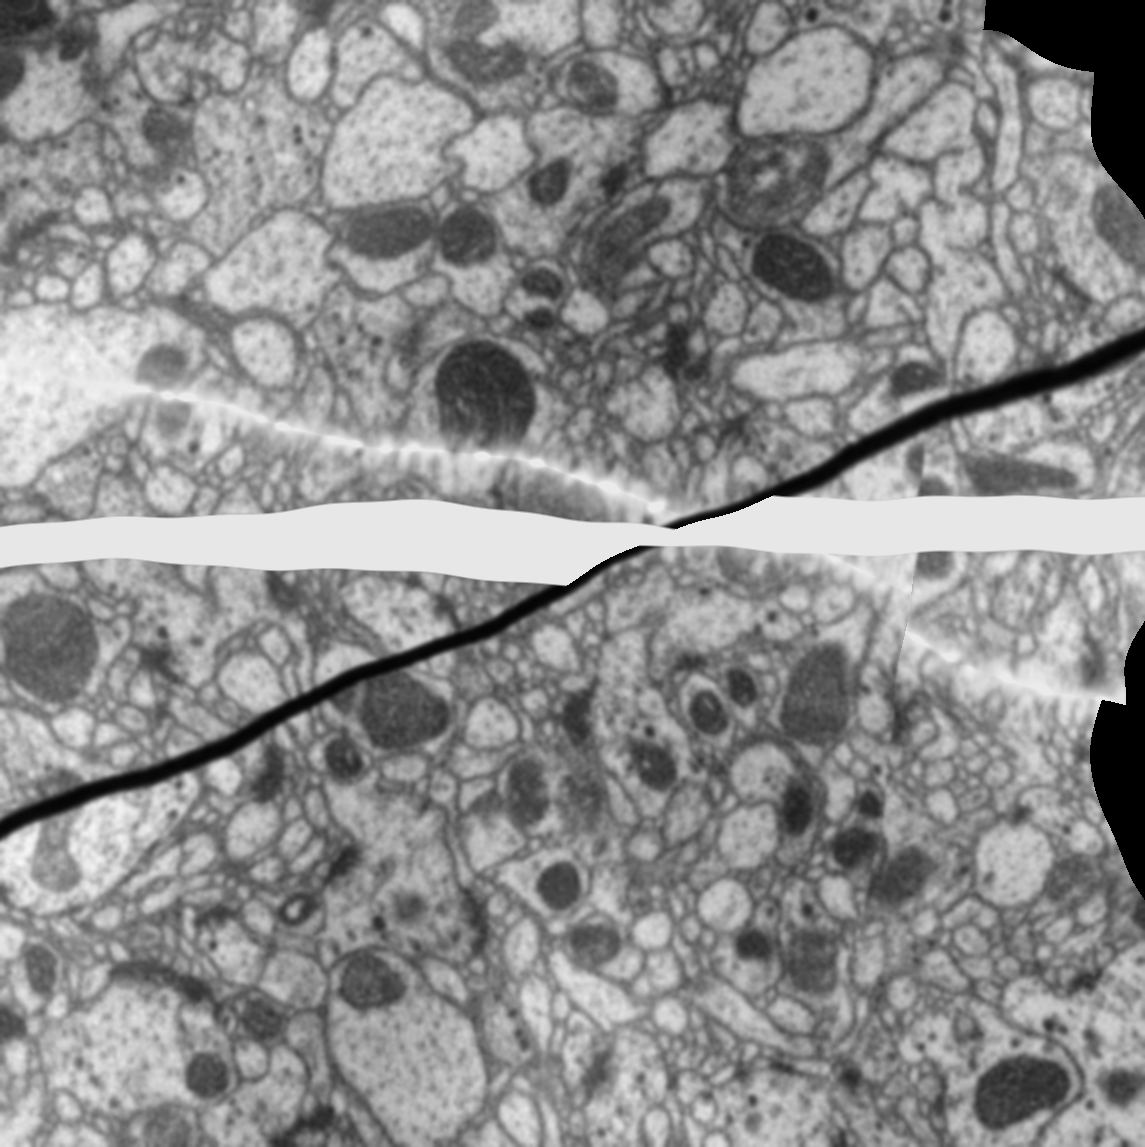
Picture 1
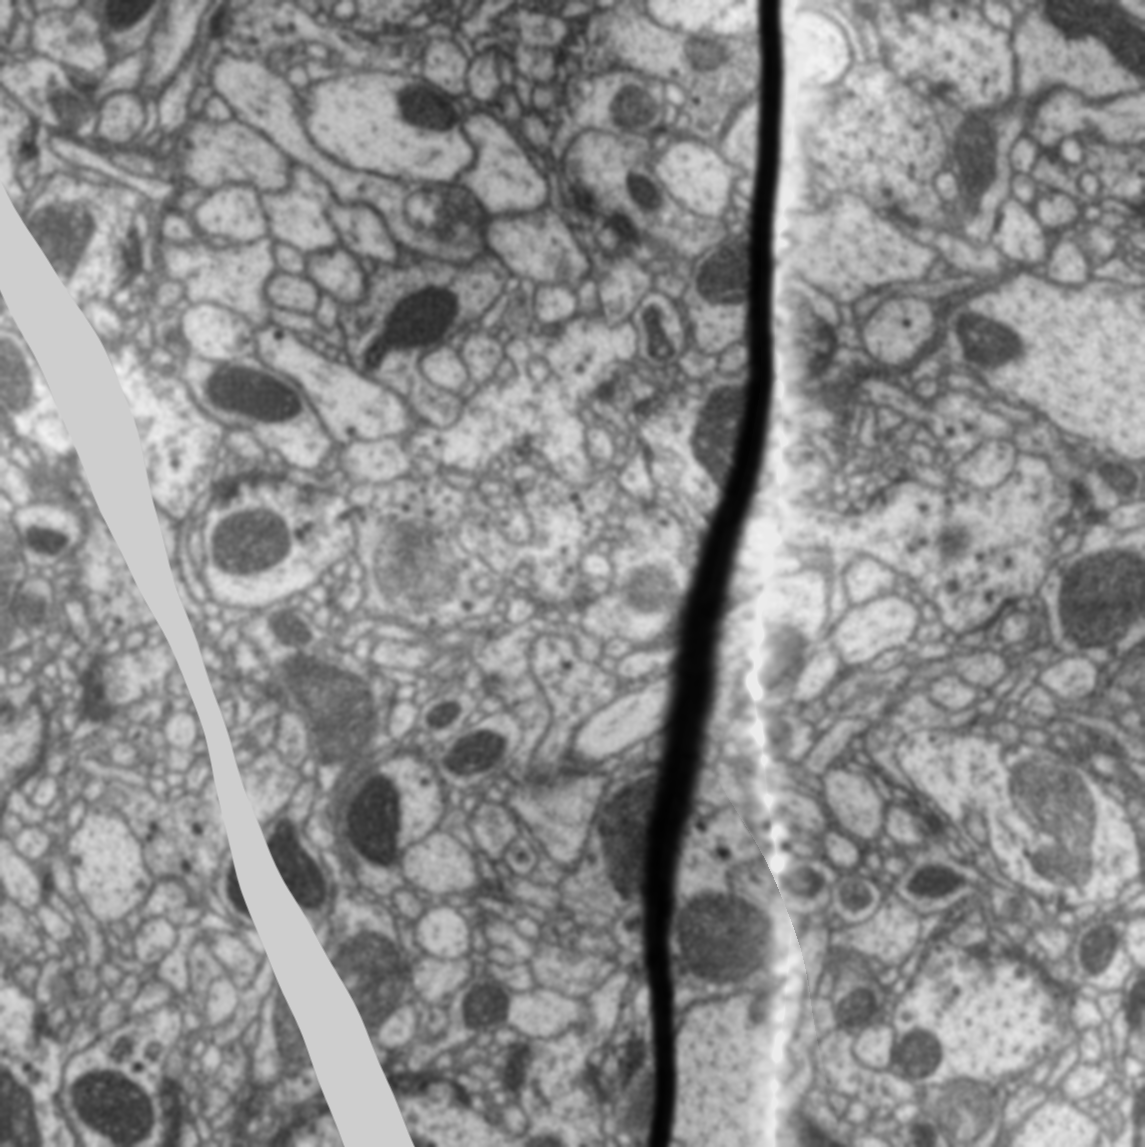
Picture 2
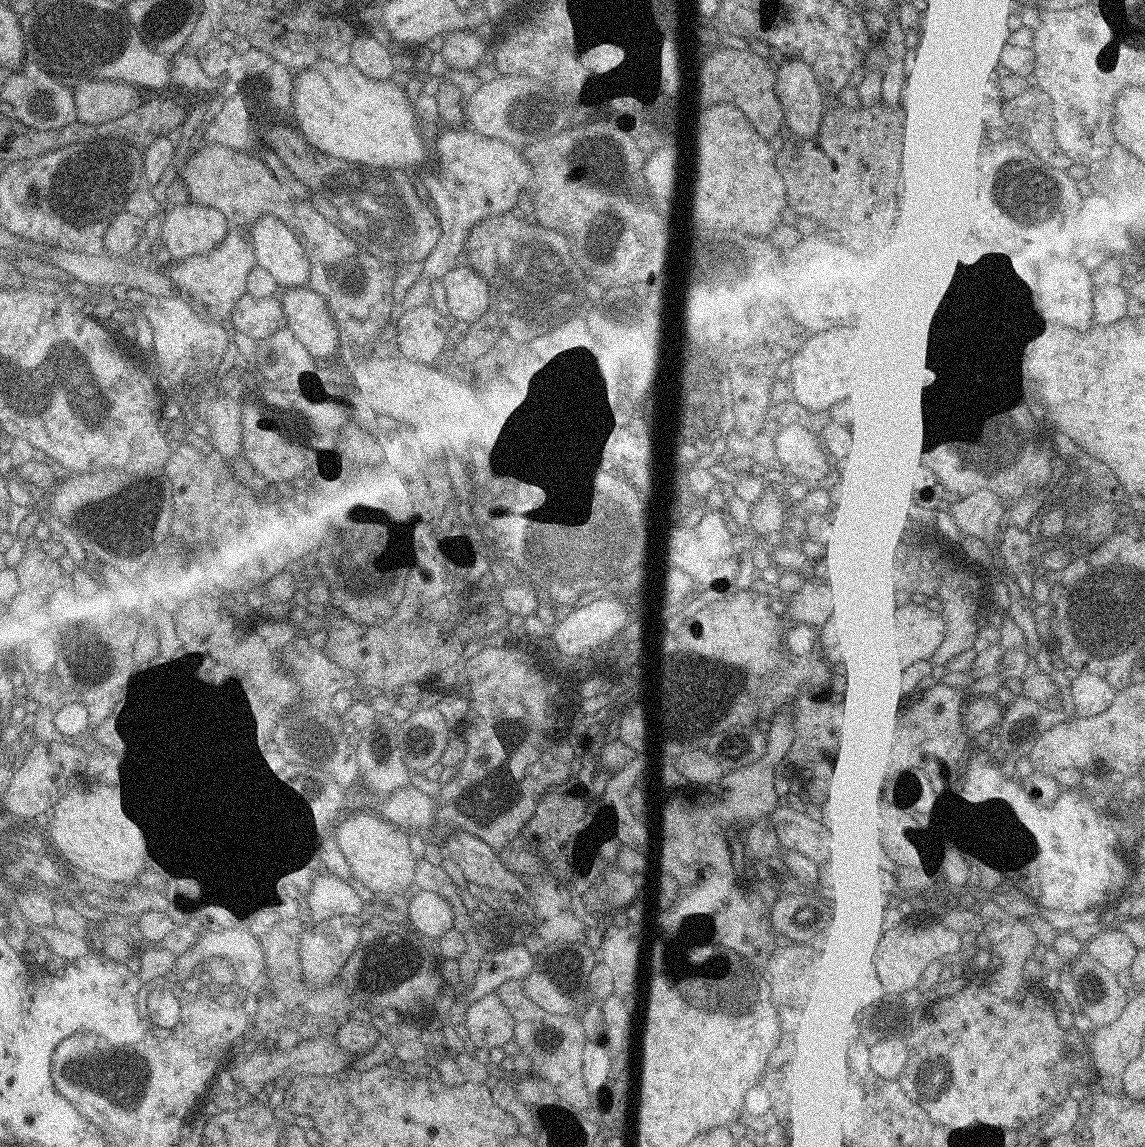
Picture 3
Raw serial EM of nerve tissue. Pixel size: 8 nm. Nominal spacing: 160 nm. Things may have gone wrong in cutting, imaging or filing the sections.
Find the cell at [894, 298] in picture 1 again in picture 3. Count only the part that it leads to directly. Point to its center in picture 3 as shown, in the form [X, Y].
[283, 358]

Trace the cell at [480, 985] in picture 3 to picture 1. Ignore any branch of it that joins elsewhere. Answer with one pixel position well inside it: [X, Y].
[654, 931]

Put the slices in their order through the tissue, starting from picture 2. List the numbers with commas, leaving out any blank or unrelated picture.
2, 1, 3

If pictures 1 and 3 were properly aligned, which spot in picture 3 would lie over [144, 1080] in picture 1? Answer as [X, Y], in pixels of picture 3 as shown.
[993, 1083]

